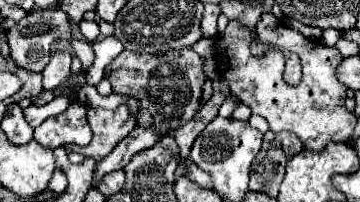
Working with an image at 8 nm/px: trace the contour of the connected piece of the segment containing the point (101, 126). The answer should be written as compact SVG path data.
M120 105L114 111L106 111L102 107L90 107L88 109L88 123L94 133L92 141L86 147L80 145L66 145L66 151L76 151L82 153L84 157L106 157L130 129L134 129L136 121L128 115L126 105Z

